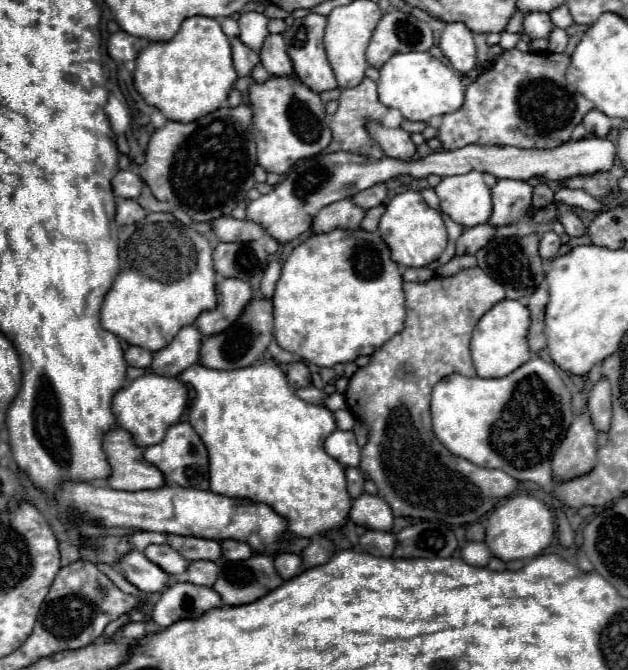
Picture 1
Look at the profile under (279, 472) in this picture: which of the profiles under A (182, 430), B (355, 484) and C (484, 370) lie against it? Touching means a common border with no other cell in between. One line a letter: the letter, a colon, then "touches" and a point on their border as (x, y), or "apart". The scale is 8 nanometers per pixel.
A: touches (206, 450)
B: touches (346, 484)
C: apart

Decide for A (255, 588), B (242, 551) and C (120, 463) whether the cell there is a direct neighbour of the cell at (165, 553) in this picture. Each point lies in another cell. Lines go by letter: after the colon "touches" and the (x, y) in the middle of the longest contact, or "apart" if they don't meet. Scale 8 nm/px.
A: apart
B: apart
C: apart

